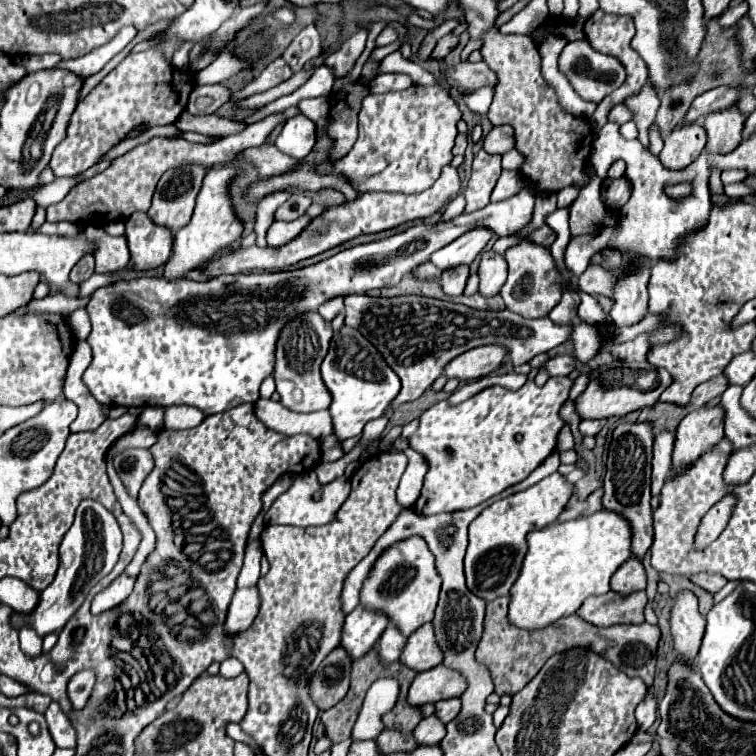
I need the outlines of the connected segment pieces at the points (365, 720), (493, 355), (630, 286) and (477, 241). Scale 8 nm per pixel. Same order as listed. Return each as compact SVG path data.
M379 678L365 696L361 716L353 728L353 740L375 740L385 728L381 717L391 710L399 696L399 684L396 679Z
M489 344L473 348L457 356L445 366L445 376L447 378L457 378L461 382L469 380L479 380L491 372L495 372L501 366L508 350L498 344Z
M641 258L637 266L637 272L631 272L625 276L625 280L619 280L617 288L613 290L613 308L609 316L613 318L615 326L633 326L647 314L649 258Z
M475 228L473 232L467 232L465 236L459 236L445 248L437 250L431 256L431 262L443 272L449 268L457 268L461 264L471 264L477 254L485 248L485 244L491 240L491 232L485 228Z

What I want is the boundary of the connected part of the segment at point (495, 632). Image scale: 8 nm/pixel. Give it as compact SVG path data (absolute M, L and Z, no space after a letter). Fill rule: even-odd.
M509 596L495 598L487 602L485 622L483 622L483 636L477 646L477 662L485 664L491 672L495 682L495 692L501 694L515 694L519 692L539 670L541 666L557 652L565 652L575 646L587 646L599 656L605 656L615 668L629 676L641 678L647 686L655 680L655 664L657 664L657 644L661 638L659 626L651 626L647 622L639 626L631 624L617 624L613 628L597 628L579 616L571 616L565 620L557 620L557 624L549 624L549 628L527 632L523 628L513 626L507 620Z

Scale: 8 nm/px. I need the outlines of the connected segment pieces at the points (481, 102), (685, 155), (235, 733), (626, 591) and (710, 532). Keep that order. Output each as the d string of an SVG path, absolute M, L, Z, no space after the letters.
M483 86L483 88L475 90L475 92L469 94L469 96L459 94L455 88L451 88L451 96L463 98L473 112L477 112L477 114L487 114L487 110L489 110L489 106L491 106L491 98L493 98L493 88Z
M697 122L685 124L681 128L675 128L667 136L663 136L663 150L659 154L661 162L669 170L681 170L687 168L691 162L697 160L697 156L705 148L705 130Z
M229 723L227 725L227 734L233 740L243 742L249 745L256 755L261 753L260 747L255 743L255 741L250 736L248 736L241 730L239 724Z
M631 556L617 570L617 576L613 576L611 580L611 590L621 596L629 596L633 592L645 590L645 570L643 570L643 564L635 556Z
M727 496L725 500L721 500L719 504L715 504L703 518L699 532L697 532L697 548L705 548L709 546L725 528L725 524L729 522L729 516L733 512L733 496Z

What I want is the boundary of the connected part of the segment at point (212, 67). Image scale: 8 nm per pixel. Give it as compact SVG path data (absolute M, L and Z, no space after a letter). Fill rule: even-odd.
M229 52L219 54L219 58L215 62L211 62L205 70L201 70L195 80L197 84L221 84L223 80L227 80L229 76L235 76L237 72L241 72L245 68L245 62L231 56Z

